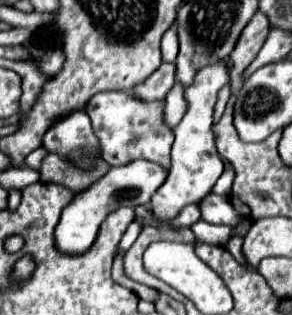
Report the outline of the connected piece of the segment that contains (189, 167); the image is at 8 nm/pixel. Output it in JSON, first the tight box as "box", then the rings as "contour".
{"box":[151,59,229,219],"contour":[[[219,59],[213,65],[207,65],[199,69],[195,75],[195,81],[185,89],[185,101],[187,101],[187,113],[175,127],[175,143],[171,151],[171,169],[167,175],[167,181],[155,191],[151,197],[151,211],[159,219],[171,219],[175,217],[185,205],[197,203],[203,199],[219,175],[223,173],[223,161],[215,147],[215,137],[211,131],[213,125],[213,113],[219,91],[229,83],[229,67],[227,59]]]}

